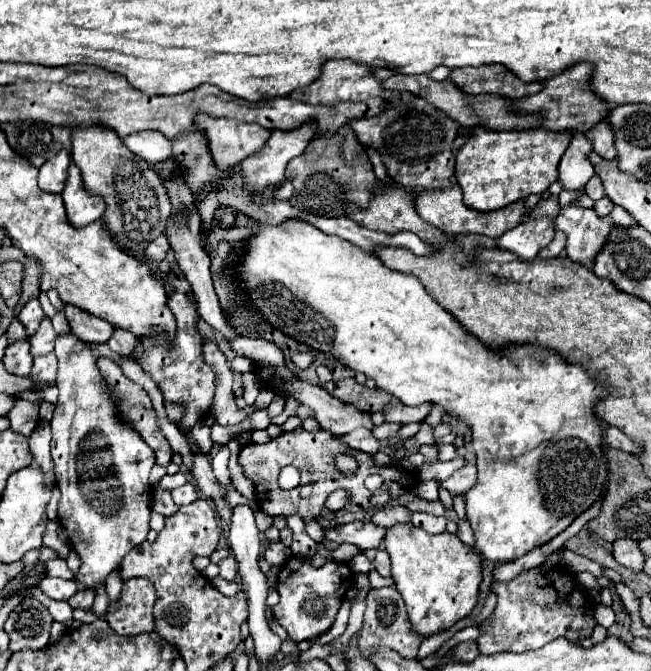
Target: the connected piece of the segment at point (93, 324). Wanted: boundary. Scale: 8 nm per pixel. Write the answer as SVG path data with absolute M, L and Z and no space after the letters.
M68 303L64 305L64 315L70 323L72 333L78 339L84 339L86 343L106 343L106 339L110 339L110 335L114 331L114 325L110 325L108 321L104 321L92 313L86 313L80 307L68 305Z

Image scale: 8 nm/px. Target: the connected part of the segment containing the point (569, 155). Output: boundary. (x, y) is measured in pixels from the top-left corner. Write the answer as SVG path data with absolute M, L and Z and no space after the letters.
M574 133L570 147L566 149L560 167L558 167L558 181L562 183L562 187L566 191L576 191L580 193L572 203L580 205L580 207L594 207L594 201L584 193L584 185L588 183L588 179L594 175L594 167L588 159L592 147L586 141L586 137L582 133Z

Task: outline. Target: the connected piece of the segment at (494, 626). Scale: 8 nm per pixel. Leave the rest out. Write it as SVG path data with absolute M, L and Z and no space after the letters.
M556 567L548 573L530 569L522 571L508 583L492 583L492 591L498 595L498 603L492 617L482 623L482 627L486 627L486 633L476 639L480 653L524 653L530 649L540 649L558 637L578 641L580 635L588 637L592 633L592 627L596 625L592 615L594 605L586 597L586 591L582 587L576 587L578 583L560 569L562 567Z

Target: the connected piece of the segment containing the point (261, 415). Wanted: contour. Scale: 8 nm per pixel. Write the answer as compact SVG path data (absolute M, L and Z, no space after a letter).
M258 409L258 411L250 413L250 415L248 415L248 421L250 421L250 425L252 425L254 431L258 431L258 429L266 429L266 427L270 425L270 417L266 415L264 409Z

